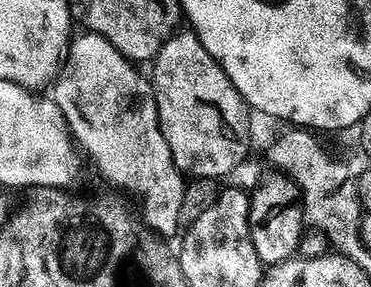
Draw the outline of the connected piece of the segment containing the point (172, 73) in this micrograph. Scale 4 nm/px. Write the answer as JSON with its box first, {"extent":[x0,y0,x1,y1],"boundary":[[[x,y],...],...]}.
{"extent":[151,29,249,179],"boundary":[[[178,29],[166,38],[163,48],[159,48],[156,58],[152,59],[152,66],[151,85],[157,105],[157,119],[167,140],[167,148],[171,148],[171,160],[175,160],[175,168],[190,179],[223,179],[224,174],[231,173],[249,154],[249,103],[235,88],[235,84],[231,84],[227,72],[223,72],[211,52],[203,48],[192,29]]]}

